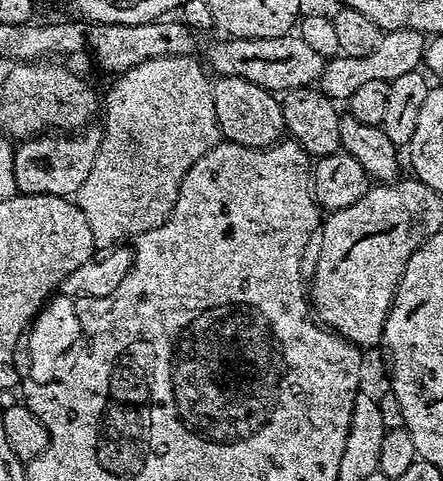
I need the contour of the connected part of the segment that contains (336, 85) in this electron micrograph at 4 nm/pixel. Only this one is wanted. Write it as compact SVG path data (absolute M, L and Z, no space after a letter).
M395 30L382 35L379 46L371 50L366 56L343 56L336 55L326 63L319 79L320 91L324 92L334 102L347 102L359 86L367 82L379 82L380 80L394 80L402 74L418 71L425 59L425 46L427 36L424 32L415 30Z

